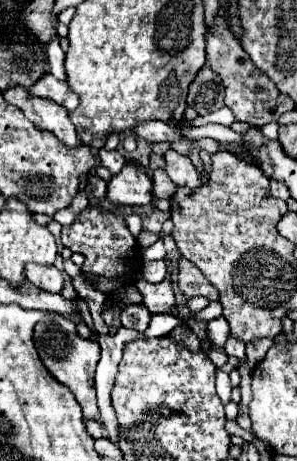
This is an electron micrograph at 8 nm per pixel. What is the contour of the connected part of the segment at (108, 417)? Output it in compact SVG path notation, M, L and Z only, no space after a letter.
M121 327L115 335L101 335L99 337L101 359L99 359L97 373L95 373L95 389L97 389L97 403L99 403L101 419L107 427L109 439L113 443L117 443L117 437L119 437L119 423L117 423L115 411L111 407L111 385L115 381L117 365L119 365L121 355L123 355L123 345L127 341L137 339L137 337L143 337L143 335L137 331L125 329L125 327Z

